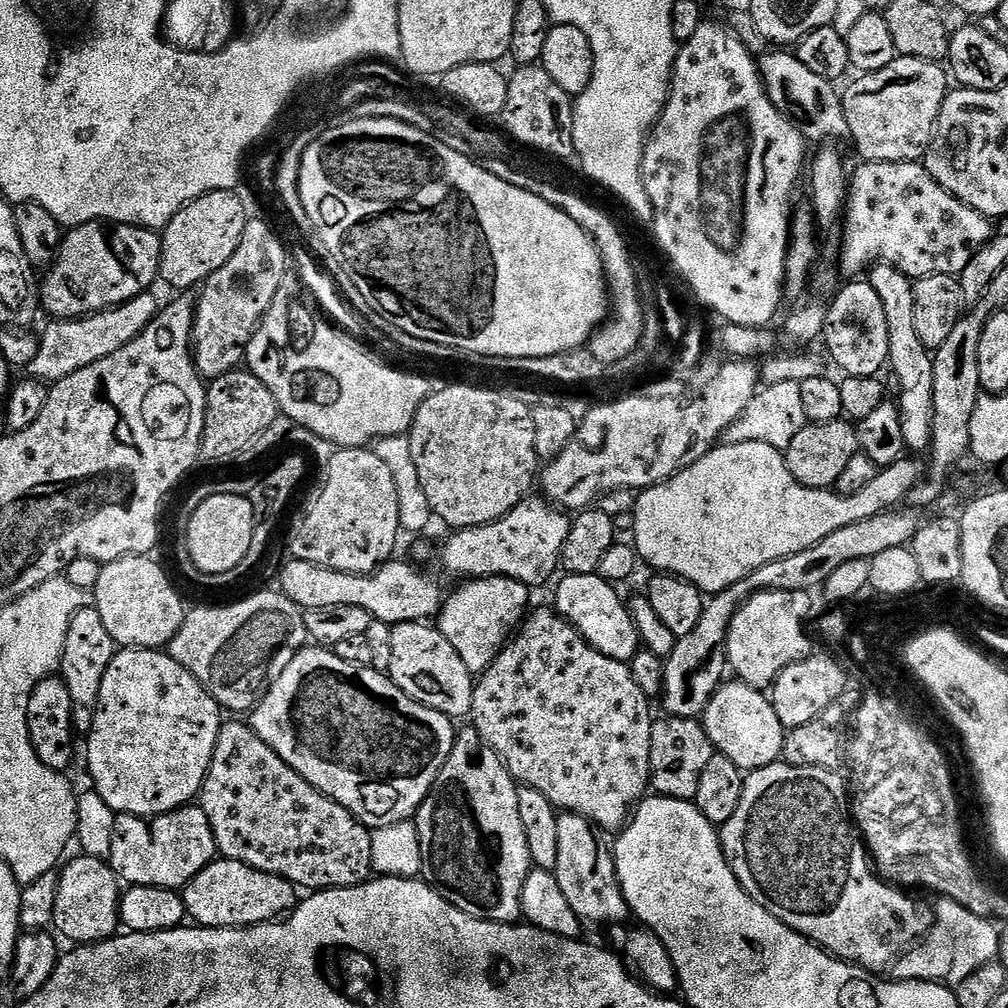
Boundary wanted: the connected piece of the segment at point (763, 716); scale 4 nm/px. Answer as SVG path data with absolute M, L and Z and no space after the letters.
M747 686L737 689L737 692L726 693L721 704L713 698L704 707L702 723L715 751L749 773L777 763L783 757L786 730L782 722L778 722L771 699L763 691Z

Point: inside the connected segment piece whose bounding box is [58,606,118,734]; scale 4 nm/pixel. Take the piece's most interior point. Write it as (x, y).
(89, 649)

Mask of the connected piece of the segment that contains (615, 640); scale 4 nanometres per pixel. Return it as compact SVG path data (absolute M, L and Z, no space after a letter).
M564 574L559 580L555 611L580 631L582 638L586 638L586 642L594 646L594 650L623 664L627 664L636 652L641 651L640 635L634 626L634 618L630 614L625 597L622 598L616 593L619 592L617 585L608 584L600 576L590 574Z

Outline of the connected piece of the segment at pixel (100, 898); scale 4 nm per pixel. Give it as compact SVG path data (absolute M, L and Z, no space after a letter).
M83 854L77 855L77 857L77 860L70 861L71 859L69 859L60 872L58 902L54 902L55 931L66 934L78 946L96 944L100 940L111 940L121 927L121 881L111 863Z

